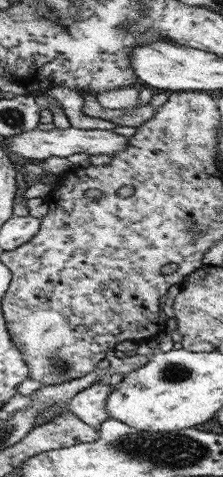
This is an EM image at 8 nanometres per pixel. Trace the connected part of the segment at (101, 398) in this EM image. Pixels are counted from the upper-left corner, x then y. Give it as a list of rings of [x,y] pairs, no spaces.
[[[94,383],[67,401],[69,412],[76,414],[82,422],[91,427],[100,426],[110,416],[106,410],[106,399],[112,393],[112,389],[114,386],[108,383]]]

